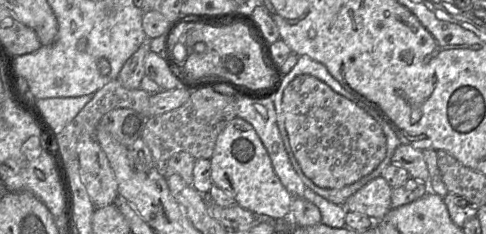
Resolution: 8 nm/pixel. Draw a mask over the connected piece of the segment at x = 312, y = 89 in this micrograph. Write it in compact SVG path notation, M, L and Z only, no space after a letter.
M298 75L287 85L282 110L292 152L304 175L318 187L340 189L353 184L375 170L386 156L386 136L380 124L362 108L314 76Z

